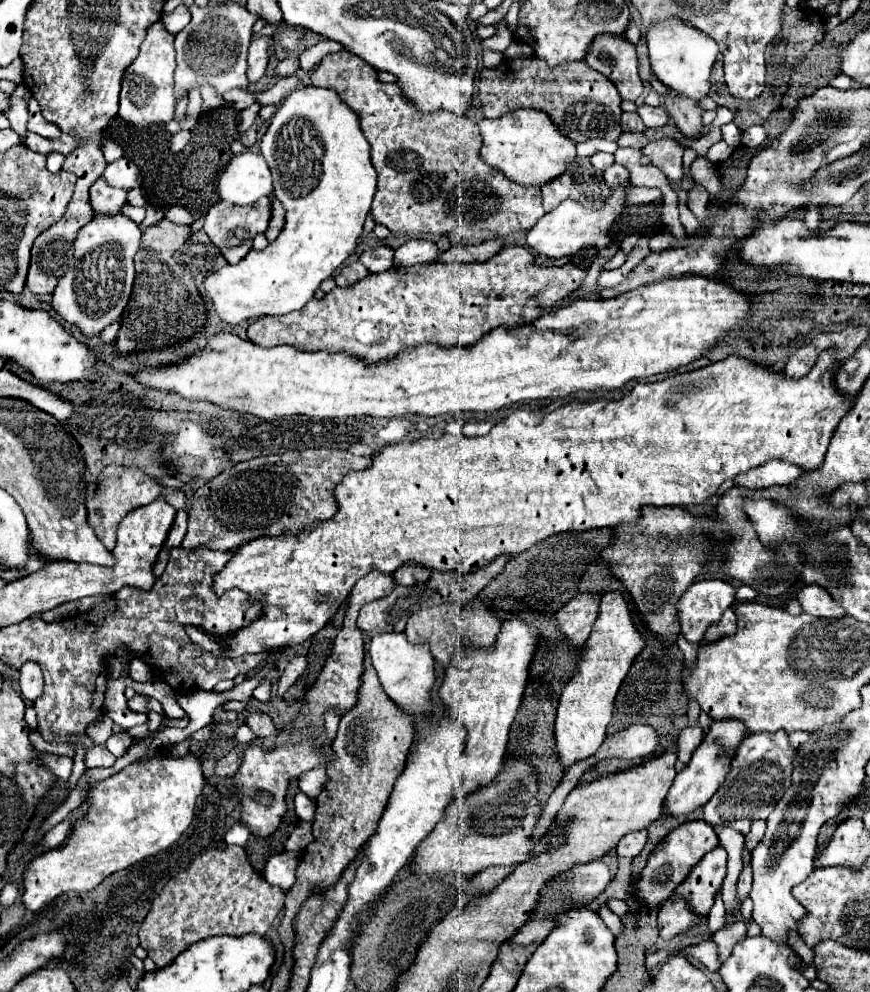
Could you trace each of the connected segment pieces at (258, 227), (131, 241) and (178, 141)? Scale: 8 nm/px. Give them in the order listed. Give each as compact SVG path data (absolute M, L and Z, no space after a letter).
M266 196L260 198L252 206L228 206L228 202L218 202L206 214L204 232L208 234L212 244L216 248L220 248L222 256L226 258L226 262L228 264L236 264L252 248L254 236L268 228L268 220L270 220L270 198L266 198Z
M94 214L94 218L80 228L78 238L74 240L74 258L70 260L68 272L60 278L52 308L68 322L76 324L82 334L94 336L100 334L112 320L120 318L124 306L130 300L134 284L134 256L140 248L142 232L138 224L126 214Z
M181 130L175 135L172 136L171 141L169 143L170 150L174 153L179 152L184 149L184 146L188 144L191 139L190 131Z

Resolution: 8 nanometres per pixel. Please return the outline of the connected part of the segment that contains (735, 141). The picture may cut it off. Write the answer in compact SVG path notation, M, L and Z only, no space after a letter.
M734 122L722 126L722 140L724 140L728 146L732 146L732 148L740 146L740 134L742 134L742 130L740 130Z

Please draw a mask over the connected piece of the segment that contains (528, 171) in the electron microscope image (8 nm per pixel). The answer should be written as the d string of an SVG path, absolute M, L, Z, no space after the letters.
M512 110L494 120L484 118L476 126L480 128L482 136L480 158L520 186L544 186L548 180L560 176L566 170L566 164L576 158L576 144L566 134L562 134L552 118L548 114L542 114L542 110Z

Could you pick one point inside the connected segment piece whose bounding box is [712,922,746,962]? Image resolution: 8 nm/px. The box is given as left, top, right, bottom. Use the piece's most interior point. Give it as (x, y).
(729, 936)

